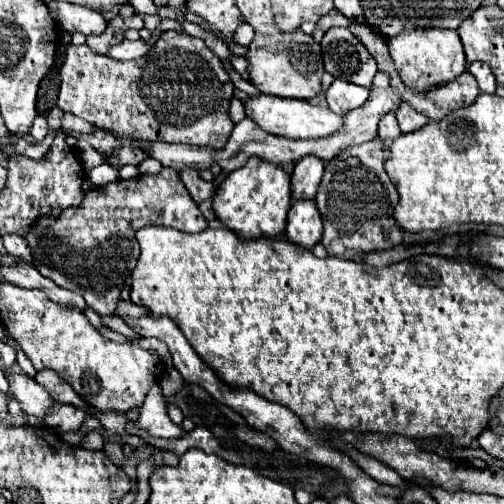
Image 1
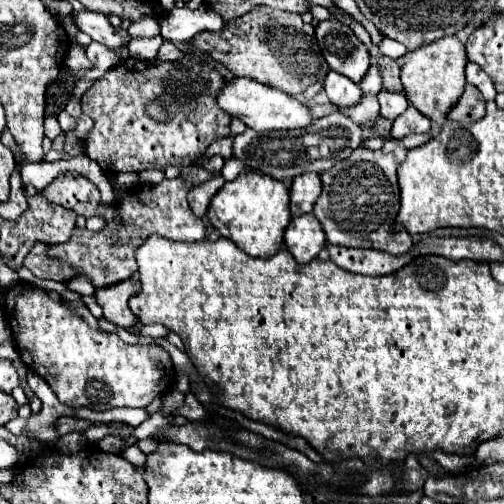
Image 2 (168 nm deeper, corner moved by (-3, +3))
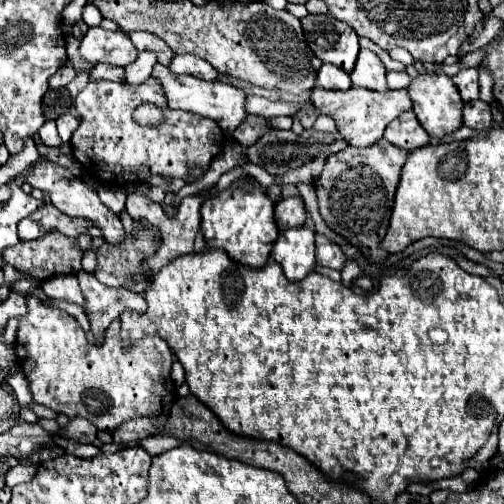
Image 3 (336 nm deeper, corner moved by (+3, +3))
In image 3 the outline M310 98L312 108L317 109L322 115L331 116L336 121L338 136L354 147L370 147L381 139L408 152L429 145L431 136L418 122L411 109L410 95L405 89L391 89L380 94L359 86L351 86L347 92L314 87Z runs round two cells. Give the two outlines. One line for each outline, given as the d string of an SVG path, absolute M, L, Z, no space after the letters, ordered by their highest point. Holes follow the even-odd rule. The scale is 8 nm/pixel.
M351 86L347 92L314 87L310 98L312 108L317 109L322 115L331 116L336 121L338 136L357 148L370 147L375 142L379 142L383 139L386 126L402 112L412 108L410 95L405 89L391 89L387 93L380 94L359 86Z
M412 109L402 112L398 118L392 120L385 128L383 139L391 142L391 145L398 146L399 149L413 152L414 149L421 149L422 146L429 145L431 136L424 130L418 122Z

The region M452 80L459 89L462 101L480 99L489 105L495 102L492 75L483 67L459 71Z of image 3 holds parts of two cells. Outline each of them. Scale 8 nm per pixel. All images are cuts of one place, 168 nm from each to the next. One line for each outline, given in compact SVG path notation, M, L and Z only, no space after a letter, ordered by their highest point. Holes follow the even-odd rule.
M483 67L477 68L479 72L479 99L483 102L487 102L489 105L492 105L495 102L493 97L493 78L492 75L485 70Z
M476 68L459 71L452 80L459 89L462 101L479 99L479 72Z

